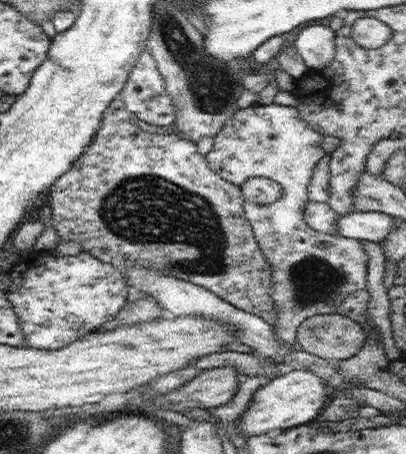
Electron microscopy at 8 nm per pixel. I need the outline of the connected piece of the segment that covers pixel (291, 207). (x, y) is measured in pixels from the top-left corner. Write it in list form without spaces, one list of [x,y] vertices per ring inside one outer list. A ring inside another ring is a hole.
[[[275,102],[255,103],[244,109],[238,109],[223,129],[213,139],[213,149],[205,155],[207,165],[227,182],[243,186],[251,177],[268,177],[277,181],[282,196],[270,205],[260,205],[245,199],[243,209],[251,224],[257,245],[261,248],[265,260],[271,266],[271,284],[273,284],[273,302],[279,316],[275,323],[275,336],[279,342],[296,345],[299,324],[308,317],[317,314],[335,314],[339,304],[357,290],[367,289],[367,259],[365,246],[360,239],[351,239],[335,234],[323,234],[305,221],[303,210],[308,199],[308,186],[315,166],[328,153],[321,146],[325,135],[323,130],[307,124],[295,106],[277,105]]]

